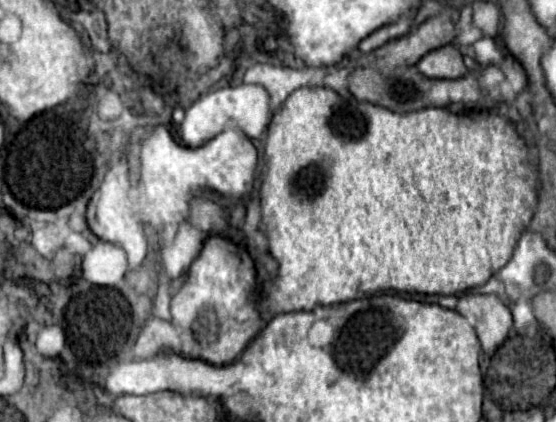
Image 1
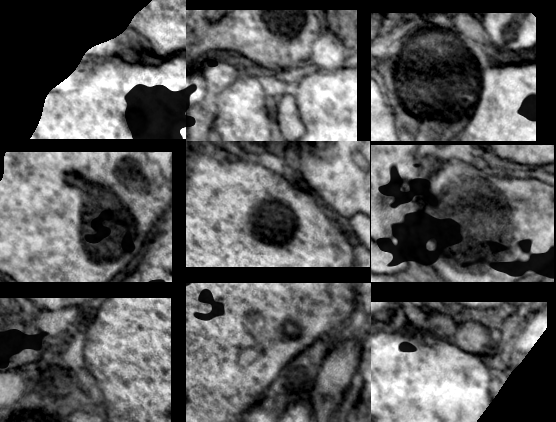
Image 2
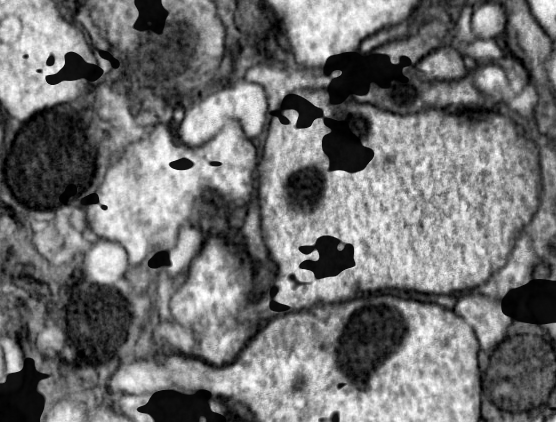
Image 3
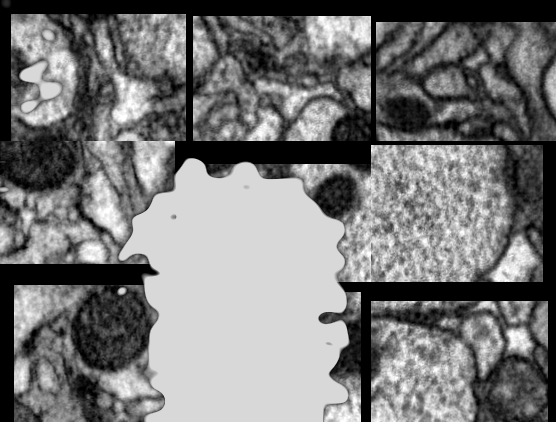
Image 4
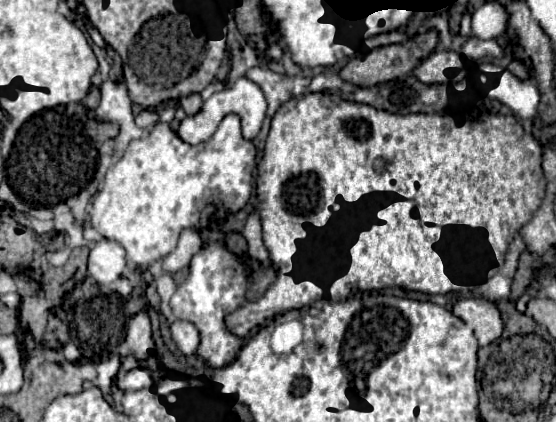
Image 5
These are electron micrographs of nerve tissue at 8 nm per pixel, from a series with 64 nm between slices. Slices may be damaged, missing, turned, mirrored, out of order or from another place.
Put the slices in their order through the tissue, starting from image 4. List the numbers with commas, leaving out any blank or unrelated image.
4, 1, 3, 5, 2

